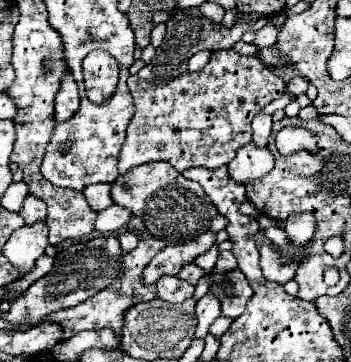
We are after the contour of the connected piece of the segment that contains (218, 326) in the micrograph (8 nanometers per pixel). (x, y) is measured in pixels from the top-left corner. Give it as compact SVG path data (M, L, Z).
M219 316L219 318L211 324L209 334L213 334L215 338L221 338L221 336L227 332L227 328L229 328L231 322L233 322L233 320L229 320L229 318L225 318L225 316Z

